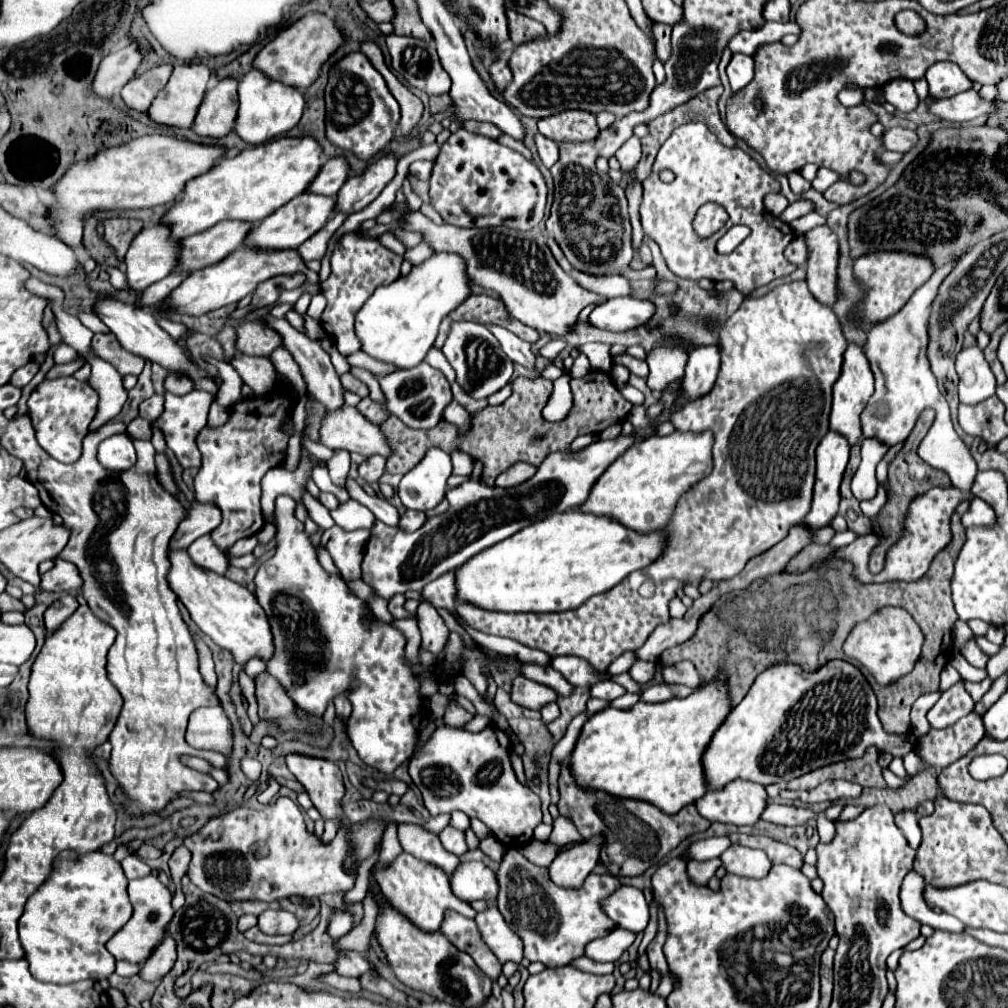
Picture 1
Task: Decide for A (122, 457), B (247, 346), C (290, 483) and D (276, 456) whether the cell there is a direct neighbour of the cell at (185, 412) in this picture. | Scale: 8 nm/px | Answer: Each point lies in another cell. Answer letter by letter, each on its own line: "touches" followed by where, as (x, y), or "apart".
A: apart
B: apart
C: apart
D: touches (198, 446)

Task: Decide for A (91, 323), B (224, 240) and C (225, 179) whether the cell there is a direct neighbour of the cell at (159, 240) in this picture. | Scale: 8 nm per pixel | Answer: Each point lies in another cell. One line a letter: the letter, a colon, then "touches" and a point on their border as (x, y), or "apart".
A: apart
B: touches (178, 251)
C: touches (169, 232)

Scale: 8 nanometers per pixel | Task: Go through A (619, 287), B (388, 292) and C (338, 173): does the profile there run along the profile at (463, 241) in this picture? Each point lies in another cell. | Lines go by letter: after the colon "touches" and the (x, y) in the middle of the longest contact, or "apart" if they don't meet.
A: touches (586, 289)
B: touches (461, 258)
C: apart

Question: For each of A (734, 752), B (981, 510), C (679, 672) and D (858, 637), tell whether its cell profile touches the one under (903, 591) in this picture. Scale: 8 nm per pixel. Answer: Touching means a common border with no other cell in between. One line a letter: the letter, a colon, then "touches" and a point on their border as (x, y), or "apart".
A: touches (778, 664)
B: touches (962, 516)
C: touches (692, 665)
D: touches (912, 619)

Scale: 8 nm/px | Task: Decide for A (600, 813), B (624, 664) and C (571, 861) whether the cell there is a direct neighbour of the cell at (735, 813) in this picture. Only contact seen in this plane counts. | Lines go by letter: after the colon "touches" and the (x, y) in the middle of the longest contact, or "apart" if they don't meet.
A: touches (700, 814)
B: apart
C: apart

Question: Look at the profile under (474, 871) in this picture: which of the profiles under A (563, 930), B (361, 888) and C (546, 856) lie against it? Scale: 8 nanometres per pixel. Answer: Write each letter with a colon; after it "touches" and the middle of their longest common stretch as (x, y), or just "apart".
A: touches (498, 887)
B: apart
C: apart

